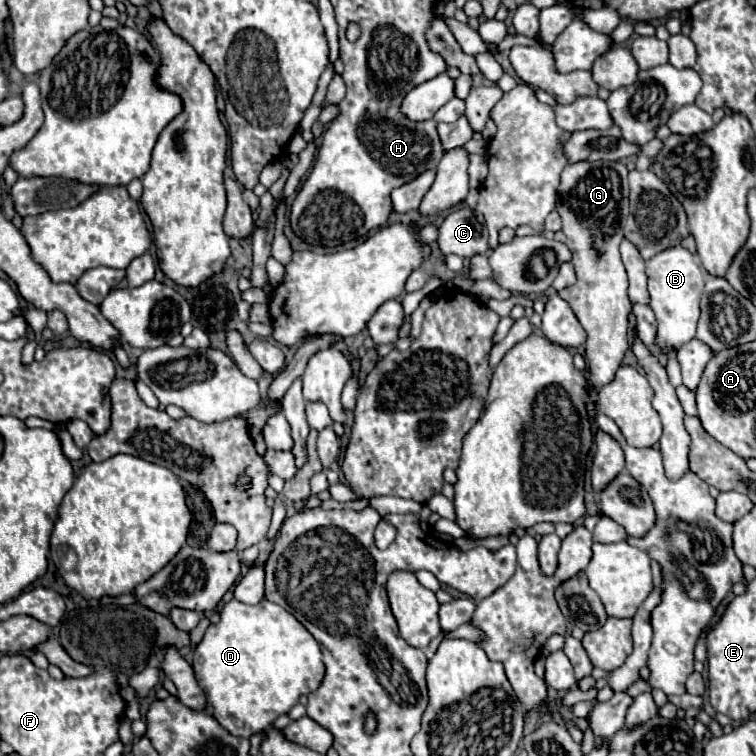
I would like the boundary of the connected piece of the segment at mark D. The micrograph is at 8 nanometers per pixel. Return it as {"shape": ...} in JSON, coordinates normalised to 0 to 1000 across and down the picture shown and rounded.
{"shape":[[[306,792],[292,806],[290,827],[276,827],[266,851],[258,856],[255,888],[263,909],[274,919],[276,943],[306,972],[329,978],[335,970],[351,967],[369,946],[382,943],[382,938],[396,927],[398,919],[409,919],[411,914],[417,914],[430,893],[430,880],[425,874],[422,851],[374,803],[356,798],[353,792],[340,800],[327,800]]]}

